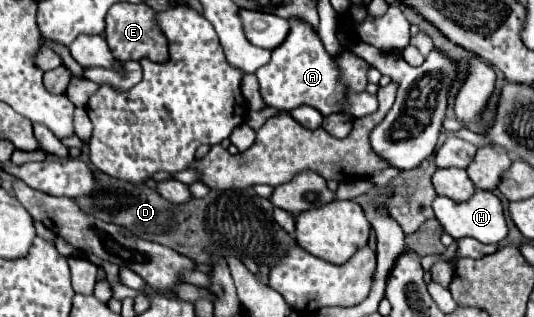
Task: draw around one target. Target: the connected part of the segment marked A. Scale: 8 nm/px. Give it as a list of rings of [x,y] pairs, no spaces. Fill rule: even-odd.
[[[290,20],[290,34],[272,52],[272,60],[256,70],[262,98],[266,106],[272,106],[276,110],[294,110],[298,106],[312,106],[322,116],[344,112],[346,108],[346,96],[350,94],[348,86],[340,78],[340,68],[336,60],[324,50],[318,34],[300,20]]]

